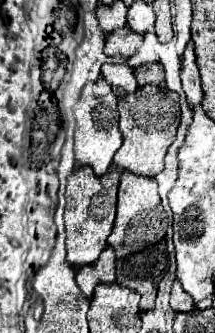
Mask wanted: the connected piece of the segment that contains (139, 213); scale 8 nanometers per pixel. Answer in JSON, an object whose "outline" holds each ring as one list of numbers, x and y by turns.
{"outline":[[124,171,120,175,120,187,118,187,118,213,114,221,114,229,108,237,108,245,116,251,116,257,128,257,132,253,144,251,156,243,160,243,166,235,166,213,160,205,158,197,158,185,150,177,134,175,130,171]]}

